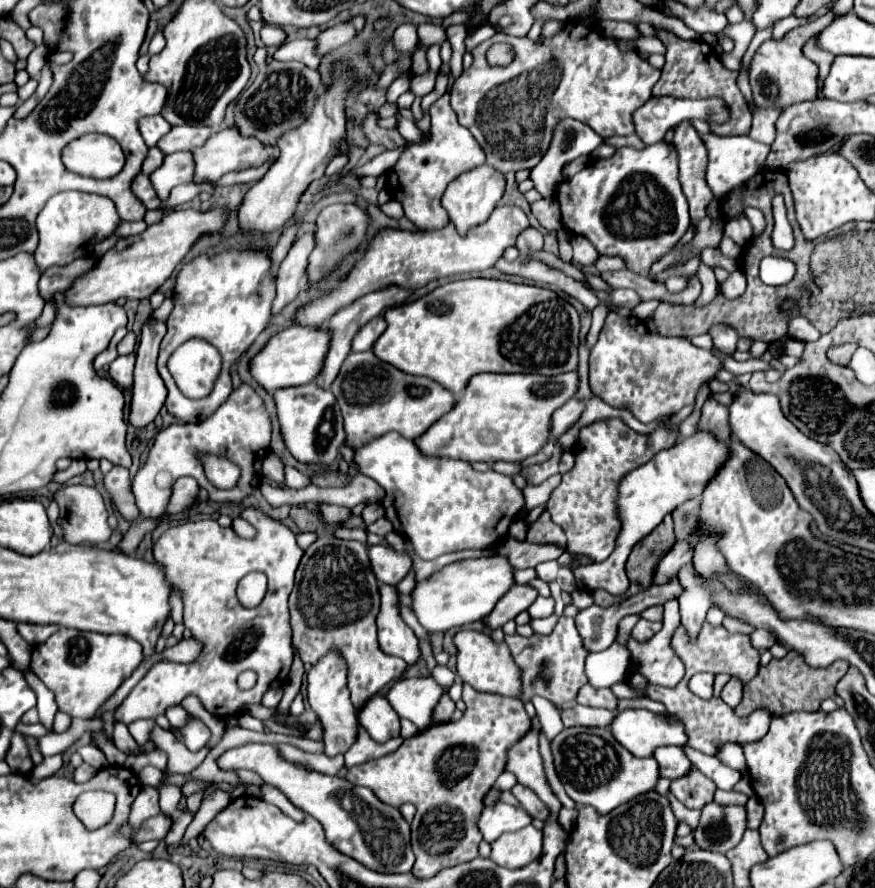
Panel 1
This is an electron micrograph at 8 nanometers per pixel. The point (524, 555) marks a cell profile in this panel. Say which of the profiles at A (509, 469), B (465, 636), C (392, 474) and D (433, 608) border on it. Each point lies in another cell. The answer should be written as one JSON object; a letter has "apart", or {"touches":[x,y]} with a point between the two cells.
{"A":"apart","B":"apart","C":{"touches":[500,542]},"D":{"touches":[507,558]}}

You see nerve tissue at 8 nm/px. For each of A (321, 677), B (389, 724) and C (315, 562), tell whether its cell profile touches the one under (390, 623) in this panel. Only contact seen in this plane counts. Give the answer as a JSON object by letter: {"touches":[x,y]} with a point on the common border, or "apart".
{"A":"apart","B":"apart","C":{"touches":[377,632]}}

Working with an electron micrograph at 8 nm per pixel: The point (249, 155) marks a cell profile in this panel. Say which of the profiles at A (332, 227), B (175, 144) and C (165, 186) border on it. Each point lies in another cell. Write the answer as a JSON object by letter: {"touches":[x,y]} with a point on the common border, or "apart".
{"A":"apart","B":{"touches":[204,142]},"C":{"touches":[193,167]}}

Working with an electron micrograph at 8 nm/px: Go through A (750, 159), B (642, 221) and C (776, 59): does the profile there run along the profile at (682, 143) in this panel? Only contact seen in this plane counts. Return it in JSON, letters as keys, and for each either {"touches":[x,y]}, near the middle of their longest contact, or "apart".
{"A":{"touches":[707,165]},"B":{"touches":[681,185]},"C":"apart"}

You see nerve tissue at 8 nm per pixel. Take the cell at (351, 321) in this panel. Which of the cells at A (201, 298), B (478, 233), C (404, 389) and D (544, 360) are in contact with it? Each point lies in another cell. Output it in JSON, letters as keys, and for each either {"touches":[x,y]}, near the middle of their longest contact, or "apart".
{"A":"apart","B":{"touches":[369,293]},"C":{"touches":[339,369]},"D":{"touches":[399,304]}}

